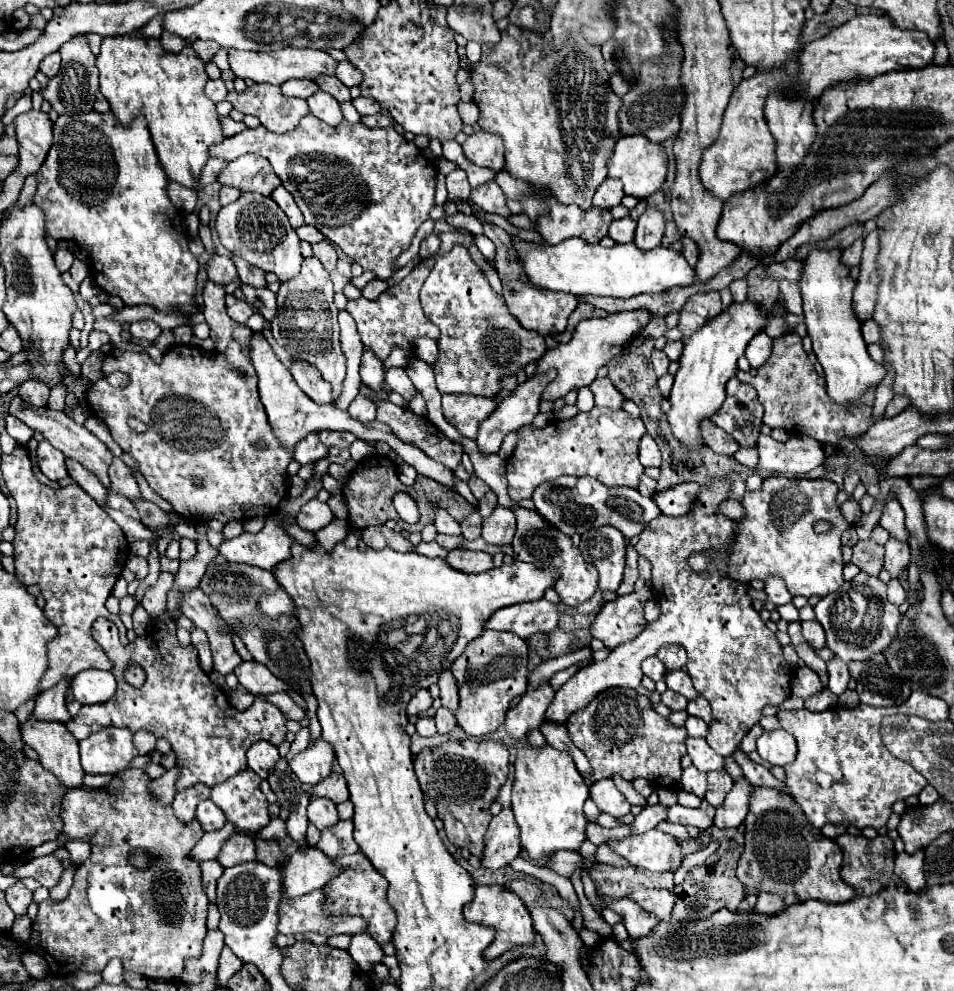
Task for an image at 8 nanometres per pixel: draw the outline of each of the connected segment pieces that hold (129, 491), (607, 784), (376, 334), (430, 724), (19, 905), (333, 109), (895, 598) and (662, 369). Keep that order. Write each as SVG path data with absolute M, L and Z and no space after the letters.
M113 458L113 464L109 466L109 478L111 478L111 492L125 496L129 500L143 500L143 494L131 476L131 470L123 464L121 458Z
M611 778L599 780L589 788L589 796L591 800L599 806L601 812L607 812L615 818L621 818L625 814L629 814L631 804L627 802L627 798L617 790L615 782Z
M431 258L421 260L419 266L415 266L409 276L405 276L397 286L387 288L379 296L379 300L367 300L363 296L359 300L349 300L346 310L353 316L353 320L357 324L361 342L379 360L385 360L393 346L401 346L411 352L415 348L415 338L419 338L419 336L429 336L435 340L439 338L439 330L425 318L423 308L419 304L419 290L423 286L425 278L429 276L429 272L431 272Z
M421 718L421 720L417 720L415 726L417 726L417 734L419 736L429 738L429 736L435 734L435 720L433 718Z
M19 880L11 888L7 888L5 894L7 894L7 904L11 906L11 910L15 910L15 916L25 916L27 906L33 900L33 892L29 888L25 888L25 884Z
M317 90L313 96L309 96L307 104L309 104L309 110L311 110L313 116L317 116L319 120L323 120L331 126L339 124L341 118L343 118L343 114L339 110L339 102L323 90Z
M893 578L887 584L887 599L900 606L906 600L906 592L898 579Z
M653 350L653 354L651 354L651 362L653 362L653 368L655 368L657 378L661 378L663 374L667 374L667 368L669 368L669 358L667 358L661 350Z

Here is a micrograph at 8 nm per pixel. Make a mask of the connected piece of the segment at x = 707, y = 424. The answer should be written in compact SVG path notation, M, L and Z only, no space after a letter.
M705 420L701 424L701 432L705 438L705 444L723 456L733 456L739 450L739 444L735 442L735 438L731 434L725 434L719 426L715 426L711 420Z

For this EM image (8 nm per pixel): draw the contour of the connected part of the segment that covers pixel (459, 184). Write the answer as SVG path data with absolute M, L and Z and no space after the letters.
M455 168L451 174L447 174L447 190L449 190L447 202L469 200L471 188L469 188L469 182L467 182L467 174L461 168Z

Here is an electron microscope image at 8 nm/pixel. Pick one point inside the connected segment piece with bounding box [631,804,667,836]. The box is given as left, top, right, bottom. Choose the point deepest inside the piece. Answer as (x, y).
(650, 816)

